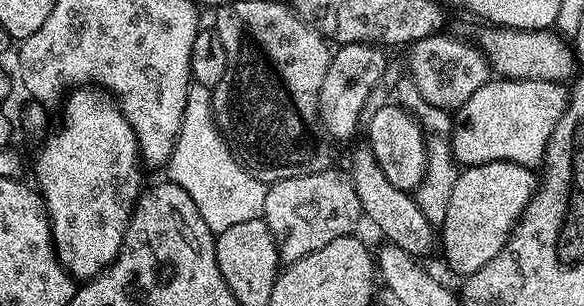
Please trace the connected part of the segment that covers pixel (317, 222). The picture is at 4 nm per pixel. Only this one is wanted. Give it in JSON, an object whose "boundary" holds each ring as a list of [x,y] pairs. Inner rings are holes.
{"boundary":[[[335,171],[285,178],[268,187],[263,216],[284,265],[313,254],[313,250],[321,250],[321,246],[329,246],[333,238],[349,236],[356,231],[355,223],[361,220],[363,207],[350,175],[346,171]]]}

